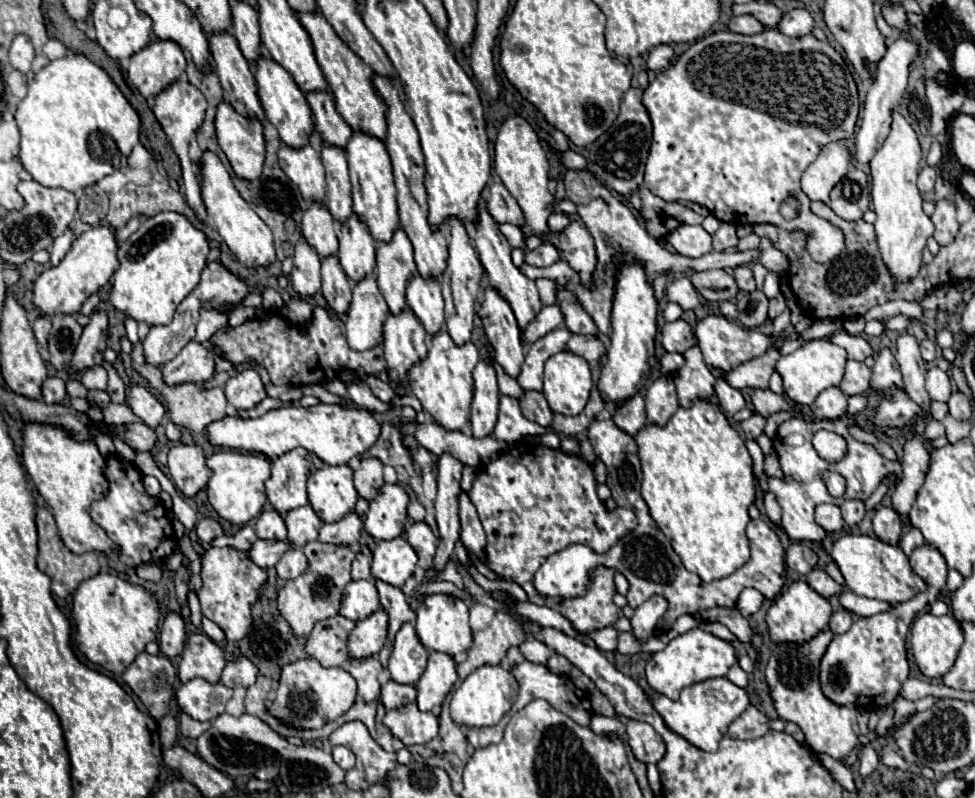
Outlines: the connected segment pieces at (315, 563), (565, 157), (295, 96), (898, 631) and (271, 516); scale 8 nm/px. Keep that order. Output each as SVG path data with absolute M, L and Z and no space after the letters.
M320 540L306 544L302 552L308 558L308 570L284 584L284 588L278 592L278 610L298 636L308 636L318 620L326 620L338 614L342 590L352 580L350 564L354 560L354 552L348 546L324 544Z
M566 150L566 152L560 152L560 162L566 166L566 168L586 168L586 160L576 154L574 150Z
M260 54L254 60L254 78L256 78L256 86L258 86L258 98L260 104L266 112L268 122L272 122L284 144L288 146L304 146L310 142L310 134L314 130L314 120L312 120L312 110L302 94L302 90L294 84L294 78L280 66L276 64L276 60L272 60L268 54Z
M924 544L914 548L910 554L910 566L918 576L930 584L930 588L924 594L918 594L914 600L908 600L906 604L894 606L890 612L876 614L870 618L858 618L852 628L844 634L834 636L830 642L826 656L820 664L820 684L826 696L834 700L836 704L850 704L864 710L878 710L886 706L902 688L902 684L908 678L908 660L906 660L906 646L904 638L906 632L922 608L926 608L946 586L946 560L940 554L938 548Z
M264 510L256 520L256 534L264 540L286 540L286 524L276 510Z

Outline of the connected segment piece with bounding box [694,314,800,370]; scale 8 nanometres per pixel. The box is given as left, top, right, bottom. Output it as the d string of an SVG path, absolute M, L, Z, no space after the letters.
M708 314L708 316L700 318L694 324L694 336L698 340L698 346L702 350L702 356L704 356L706 364L712 366L712 368L720 368L720 370L734 370L740 364L766 354L766 350L770 350L770 348L780 348L784 342L800 338L800 334L796 330L792 330L790 334L778 336L778 338L770 338L770 336L764 336L762 332L758 332L756 328L748 330L748 328L720 316L720 314Z

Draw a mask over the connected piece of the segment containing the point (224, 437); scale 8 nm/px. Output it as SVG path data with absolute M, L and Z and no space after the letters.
M292 404L292 406L270 410L254 420L226 416L224 420L212 422L206 428L206 432L208 432L208 440L214 446L262 452L268 458L272 458L272 454L282 456L292 448L302 446L308 452L316 454L322 462L340 466L340 464L348 464L352 456L362 456L366 450L370 450L376 444L380 436L380 422L364 408L344 408L344 406L330 406L330 404L316 404L312 408L304 408L300 404Z

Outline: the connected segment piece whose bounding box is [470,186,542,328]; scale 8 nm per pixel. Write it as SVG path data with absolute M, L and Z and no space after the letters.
M488 186L484 188L482 198L480 198L480 202L478 202L478 220L476 220L476 224L472 226L472 230L470 230L470 238L474 240L474 246L476 246L478 256L480 256L480 262L482 262L482 266L484 266L484 270L486 270L484 282L490 284L490 286L494 286L494 288L508 300L508 304L510 304L512 310L514 310L514 316L516 316L516 320L518 320L518 326L524 328L524 326L542 310L542 302L540 302L540 298L538 298L538 290L536 290L534 280L530 280L530 278L524 276L518 268L514 268L514 264L512 264L512 260L510 260L510 250L512 250L512 248L510 248L506 236L504 236L504 234L500 232L500 228L498 228L500 224L490 216L490 212L488 212L488 208L486 208L486 198L484 198L486 190L488 190Z

